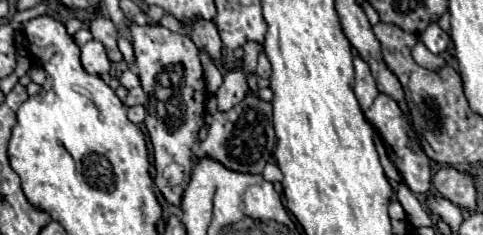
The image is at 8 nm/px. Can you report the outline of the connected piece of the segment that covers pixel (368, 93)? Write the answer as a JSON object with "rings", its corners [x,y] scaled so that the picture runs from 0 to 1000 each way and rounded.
{"rings":[[[743,234],[731,251],[735,345],[733,345],[733,396],[745,455],[749,464],[762,464],[774,430],[774,413],[783,404],[783,379],[778,379],[778,353],[774,353],[774,328],[766,311],[762,268],[754,260]]]}

